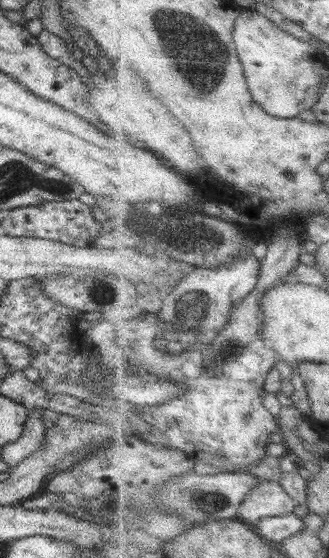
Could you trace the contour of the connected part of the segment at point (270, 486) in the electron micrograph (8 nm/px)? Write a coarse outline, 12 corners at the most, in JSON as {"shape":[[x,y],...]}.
{"shape":[[264,479],[244,499],[239,519],[255,525],[293,514],[281,482]]}

